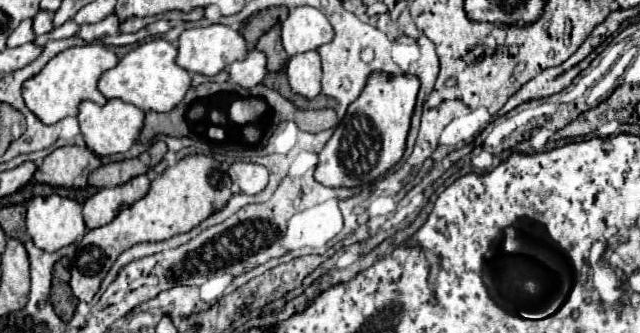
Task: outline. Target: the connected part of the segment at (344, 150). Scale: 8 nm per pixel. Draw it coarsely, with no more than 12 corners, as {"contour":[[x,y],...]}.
{"contour":[[373,73],[319,153],[363,187],[405,153],[419,79]]}

